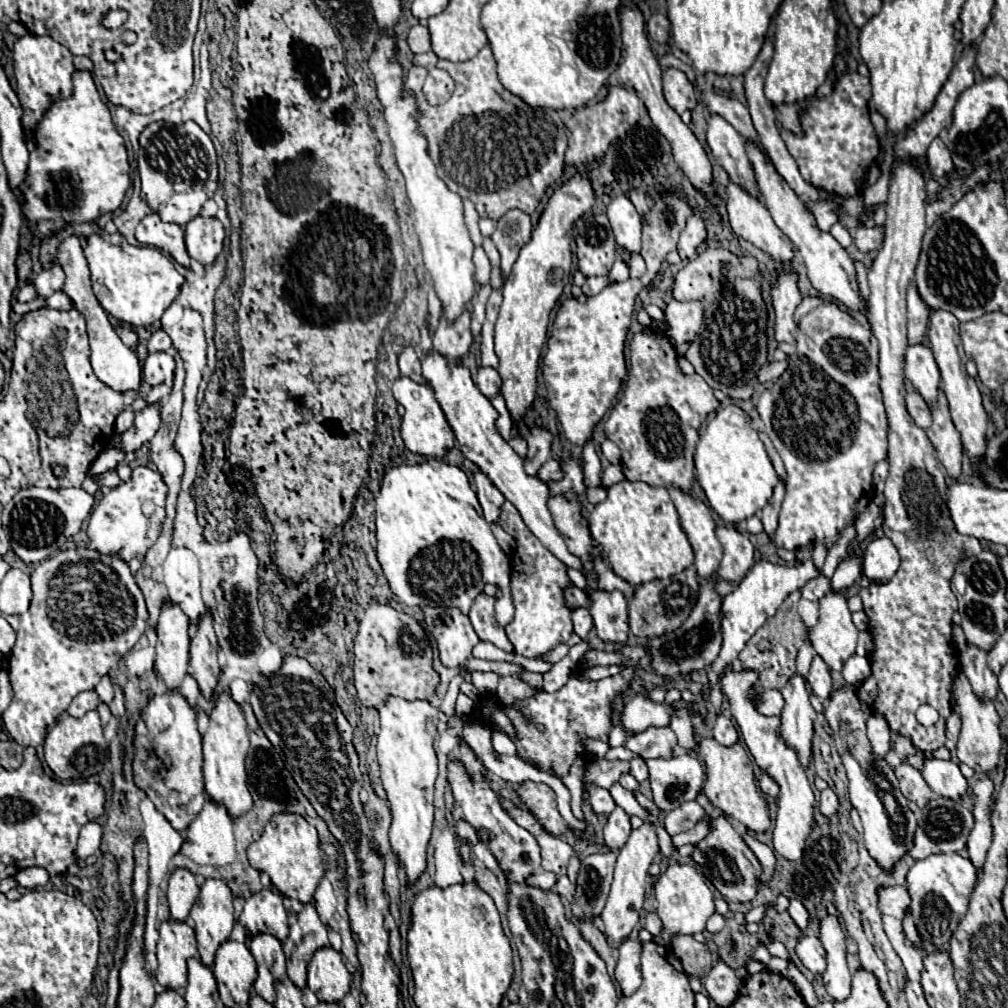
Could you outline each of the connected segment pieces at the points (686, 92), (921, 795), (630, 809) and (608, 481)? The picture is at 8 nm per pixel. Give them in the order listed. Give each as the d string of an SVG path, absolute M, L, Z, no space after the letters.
M667 68L663 72L663 94L667 104L677 114L683 114L685 110L693 110L699 104L695 96L695 88L687 80L687 76L677 68Z
M901 764L895 768L895 776L899 780L899 790L907 800L915 802L919 808L925 808L929 804L929 800L933 798L933 792L929 790L919 770L915 770L913 766Z
M619 782L609 788L609 794L611 794L611 798L615 800L615 804L621 806L629 816L635 814L635 816L639 816L639 818L645 818L645 810L639 806L639 802L635 800L635 796L633 796L629 790L625 790Z
M611 464L603 470L603 476L601 476L601 482L605 488L609 488L613 482L621 482L625 476L621 472L621 466L619 464Z

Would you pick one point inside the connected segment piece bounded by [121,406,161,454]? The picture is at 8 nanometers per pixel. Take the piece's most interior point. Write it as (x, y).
(147, 421)

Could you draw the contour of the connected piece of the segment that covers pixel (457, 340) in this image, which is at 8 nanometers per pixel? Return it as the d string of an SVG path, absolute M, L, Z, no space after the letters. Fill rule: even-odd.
M465 312L461 314L461 318L457 318L457 322L453 322L453 326L449 326L447 322L439 322L439 328L433 336L433 350L445 356L447 362L459 364L467 356L473 342L473 336L469 332L469 320L471 314Z

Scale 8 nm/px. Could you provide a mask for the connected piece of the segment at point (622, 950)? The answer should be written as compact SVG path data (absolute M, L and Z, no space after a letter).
M627 938L619 946L619 958L617 958L617 966L615 966L615 980L619 982L621 992L625 996L631 996L641 986L639 952L641 952L641 944L635 938Z

